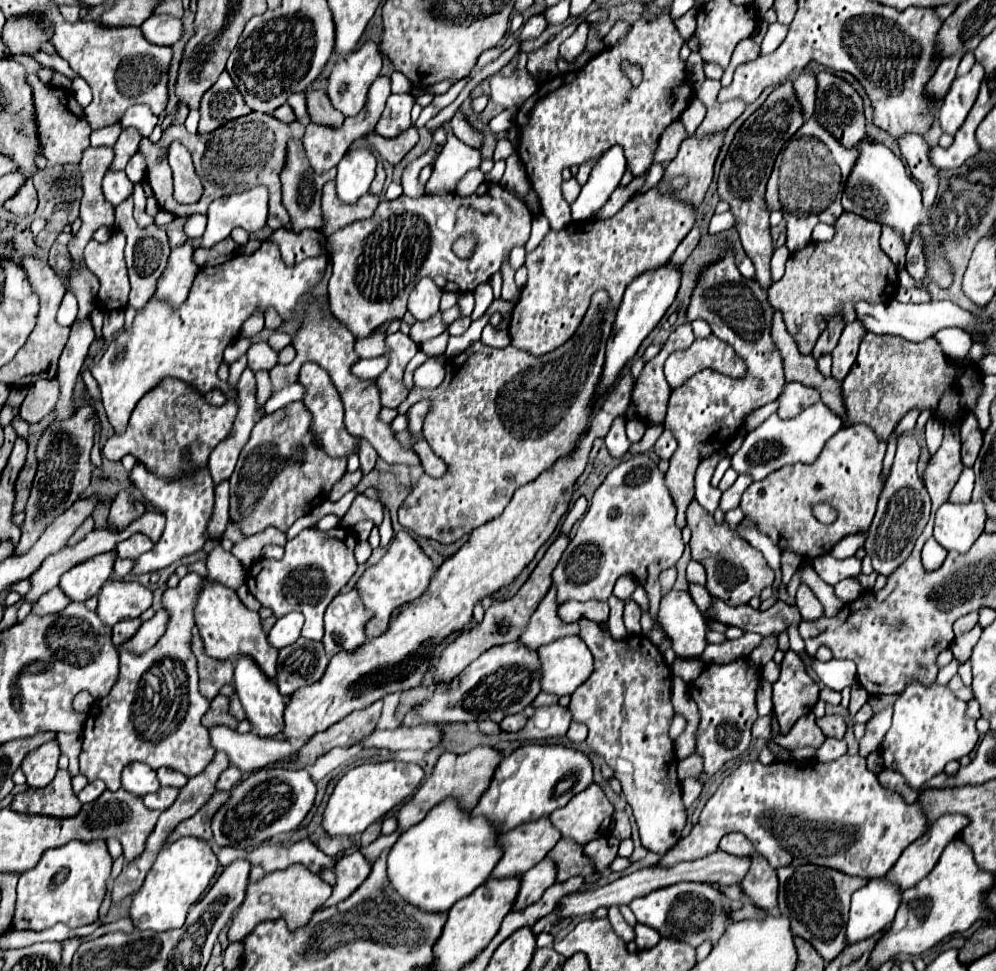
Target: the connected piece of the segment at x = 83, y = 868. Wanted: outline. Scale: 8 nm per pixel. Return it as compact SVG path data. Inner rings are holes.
M70 841L58 849L44 851L42 859L38 865L26 873L20 875L18 879L18 901L16 901L16 911L12 919L14 929L26 929L26 927L54 927L56 923L64 923L70 929L78 929L84 925L90 925L98 919L98 909L106 897L106 883L112 873L112 857L106 849L106 841Z

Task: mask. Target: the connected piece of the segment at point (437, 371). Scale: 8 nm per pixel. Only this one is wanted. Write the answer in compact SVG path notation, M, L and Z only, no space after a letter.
M426 361L414 371L414 383L422 389L434 389L444 379L444 361Z

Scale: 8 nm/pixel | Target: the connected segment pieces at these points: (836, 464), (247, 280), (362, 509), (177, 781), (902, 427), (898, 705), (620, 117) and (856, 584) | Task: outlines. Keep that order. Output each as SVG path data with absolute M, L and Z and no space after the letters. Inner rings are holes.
M866 425L842 427L822 449L812 465L794 463L786 465L766 479L752 483L740 501L740 509L746 513L740 525L758 529L770 537L772 543L782 551L794 551L808 561L826 555L846 535L868 529L872 523L876 501L882 491L880 471L886 453L886 441L878 441L874 431ZM828 503L836 509L838 517L834 523L820 523L812 507Z
M264 241L252 255L236 255L222 265L200 271L188 299L178 311L168 309L162 301L150 301L138 311L132 329L118 333L102 359L92 367L92 375L102 387L102 405L114 431L118 435L126 431L130 411L162 377L182 379L194 385L202 395L212 389L222 389L227 399L234 399L239 407L234 389L216 377L226 345L238 337L242 323L254 311L264 313L272 307L284 321L290 321L296 315L296 305L302 295L320 283L326 265L328 259L320 255L308 257L296 267L288 267L282 261L278 245Z
M358 493L352 503L352 507L342 517L342 523L346 527L354 527L358 521L372 519L376 525L380 525L380 521L383 521L383 516L383 505L380 502L366 497L364 493Z
M160 767L158 769L158 781L160 785L172 785L172 787L184 787L188 777L182 775L180 771L174 771L174 769L168 769L168 767Z
M910 411L910 413L906 413L904 417L902 417L902 421L898 423L898 427L896 427L896 431L894 431L894 437L898 439L898 437L902 437L902 433L908 433L908 431L912 431L914 429L914 425L916 425L916 419L918 419L918 415L920 415L920 411Z
M910 683L894 703L892 725L880 745L884 767L902 773L912 789L920 789L926 781L942 773L948 761L962 759L978 743L980 735L974 719L966 719L964 711L966 703L956 699L948 687Z
M668 13L658 15L654 21L640 19L632 25L628 37L624 41L620 41L620 45L616 45L612 49L604 49L576 73L558 75L558 77L542 83L538 87L538 91L522 103L522 107L516 113L516 127L520 131L518 155L520 155L522 163L526 165L530 183L542 201L542 215L548 217L553 230L566 228L572 222L570 205L564 200L562 189L560 189L564 167L584 163L592 157L600 157L614 143L620 143L624 147L624 153L626 153L628 165L632 167L634 177L642 175L652 165L652 155L654 155L656 143L660 139L660 133L672 121L676 121L686 107L686 103L676 103L676 91L684 85L684 79L686 79L686 67L678 55L682 41L684 39L680 37L680 33ZM624 59L630 59L632 63L642 65L644 77L638 87L632 87L630 79L620 71L620 63Z
M846 577L844 581L840 581L840 583L834 585L834 591L836 591L836 595L838 595L844 603L850 603L852 599L858 599L858 595L860 595L862 591L866 591L866 589L862 587L862 583L860 583L856 577Z

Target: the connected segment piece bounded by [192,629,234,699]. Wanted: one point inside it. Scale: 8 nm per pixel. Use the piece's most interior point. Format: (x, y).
(214, 673)

